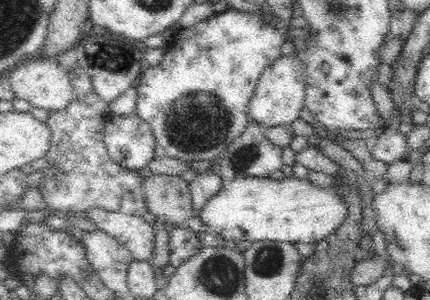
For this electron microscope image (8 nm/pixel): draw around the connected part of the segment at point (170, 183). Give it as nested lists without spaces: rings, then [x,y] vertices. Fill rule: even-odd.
[[[155,175],[143,180],[144,203],[158,221],[179,227],[191,218],[192,196],[181,176]]]

